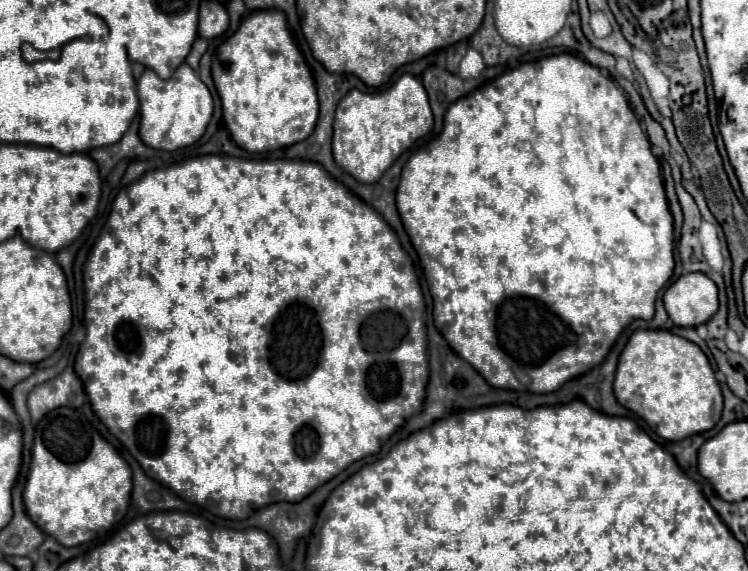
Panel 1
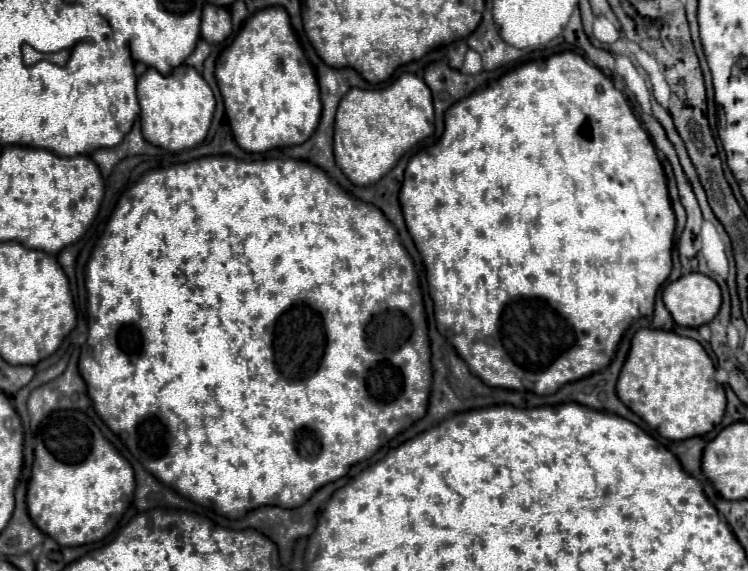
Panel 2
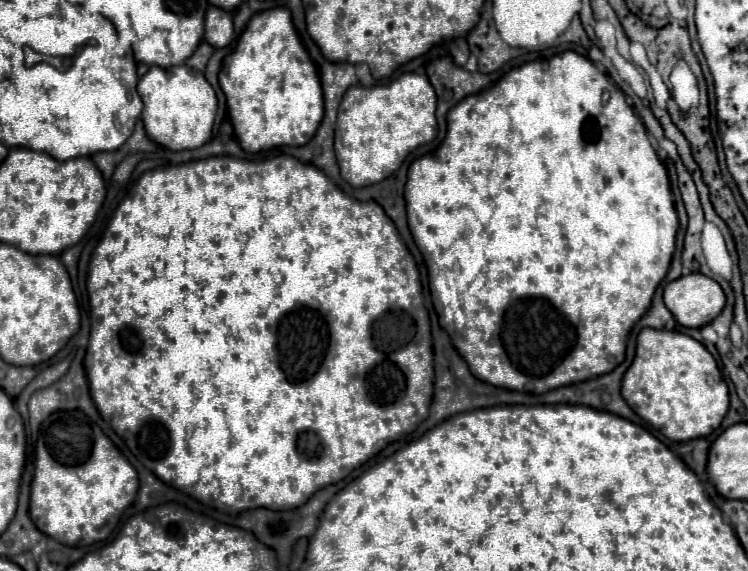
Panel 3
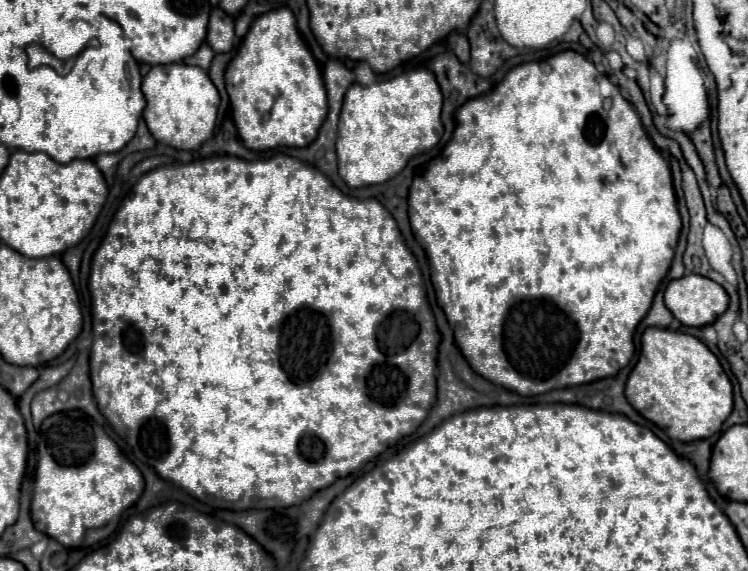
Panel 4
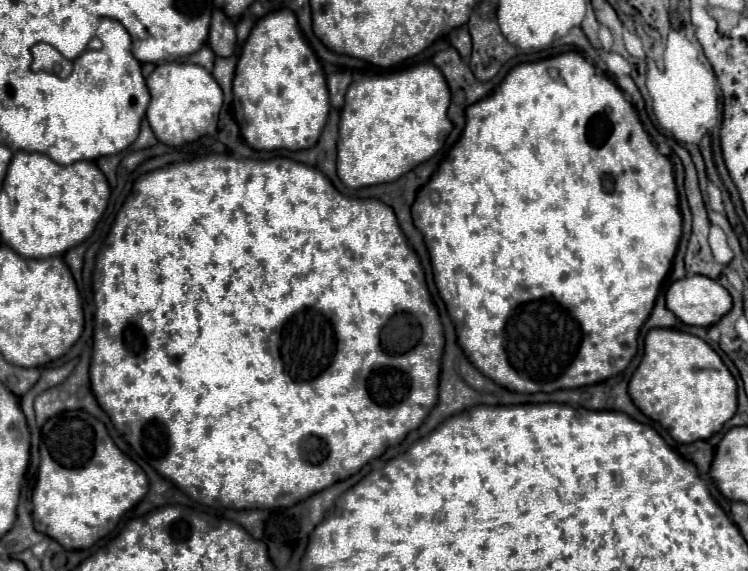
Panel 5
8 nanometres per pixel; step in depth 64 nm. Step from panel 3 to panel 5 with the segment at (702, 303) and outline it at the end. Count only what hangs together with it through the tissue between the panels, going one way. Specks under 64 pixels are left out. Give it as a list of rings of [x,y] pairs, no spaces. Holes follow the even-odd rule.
[[[686,276],[666,292],[666,306],[690,326],[714,326],[732,308],[728,290],[706,276]]]

